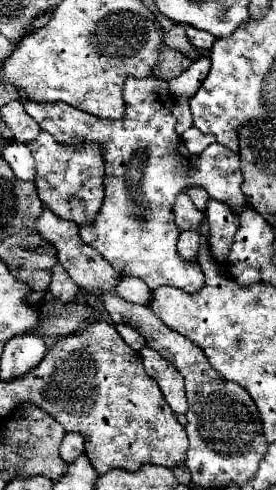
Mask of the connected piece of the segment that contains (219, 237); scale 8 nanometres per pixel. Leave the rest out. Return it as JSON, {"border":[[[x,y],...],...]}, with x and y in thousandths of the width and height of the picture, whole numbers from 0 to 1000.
{"border":[[[779,406],[750,410],[743,439],[750,439],[750,455],[757,455],[764,520],[786,537],[815,537],[822,516],[837,508],[851,467],[866,459],[866,443],[830,427],[822,414],[801,414]]]}

